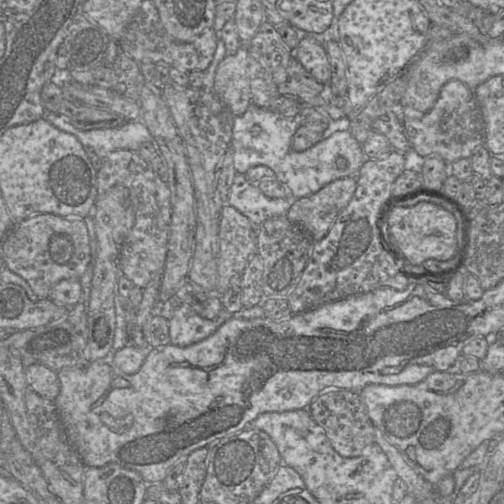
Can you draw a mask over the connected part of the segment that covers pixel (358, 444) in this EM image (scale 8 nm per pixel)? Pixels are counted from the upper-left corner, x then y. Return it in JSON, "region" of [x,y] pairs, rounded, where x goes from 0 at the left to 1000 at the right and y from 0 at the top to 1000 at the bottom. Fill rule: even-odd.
{"region":[[[679,770],[647,772],[615,800],[609,813],[643,853],[659,889],[679,907],[710,907],[724,887],[744,879],[744,845],[734,835],[710,778]]]}

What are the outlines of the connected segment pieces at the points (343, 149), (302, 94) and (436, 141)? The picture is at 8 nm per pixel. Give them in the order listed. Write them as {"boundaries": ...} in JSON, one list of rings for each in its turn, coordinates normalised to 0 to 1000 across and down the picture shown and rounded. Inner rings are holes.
{"boundaries":[[[[498,206],[480,228],[462,236],[456,292],[462,294],[468,341],[486,347],[504,329],[530,329],[544,341],[548,355],[571,371],[583,395],[615,389],[669,355],[706,351],[728,313],[718,288],[692,260],[669,260],[613,296],[585,302],[577,296],[577,280],[595,248],[591,234],[567,234]]],[[[583,113],[569,131],[565,161],[554,169],[552,181],[560,190],[583,192],[621,210],[659,238],[687,232],[685,192],[667,188],[657,167],[631,163]]],[[[911,159],[879,169],[859,214],[835,234],[798,230],[813,292],[837,312],[867,310],[893,325],[915,313],[933,313],[960,282],[958,242],[940,183]]]]}

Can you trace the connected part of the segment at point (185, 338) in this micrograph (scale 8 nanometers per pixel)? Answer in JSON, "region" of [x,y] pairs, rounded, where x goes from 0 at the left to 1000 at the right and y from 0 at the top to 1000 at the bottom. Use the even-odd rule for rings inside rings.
{"region":[[[361,601],[333,635],[337,683],[367,688],[391,681],[417,667],[462,627],[470,625],[440,613],[429,631],[407,633]]]}

